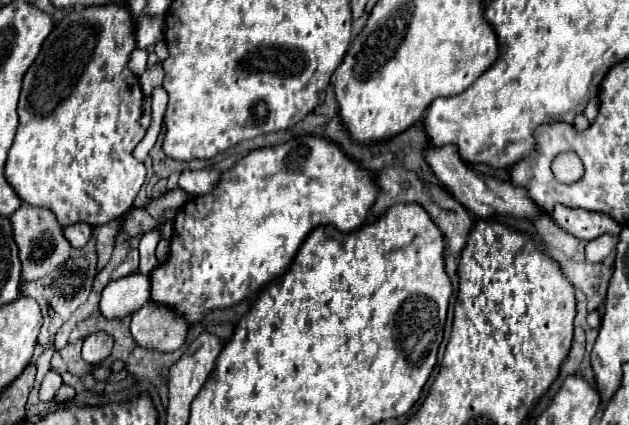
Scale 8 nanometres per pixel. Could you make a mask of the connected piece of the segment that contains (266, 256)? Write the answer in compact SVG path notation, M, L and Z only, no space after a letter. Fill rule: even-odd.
M300 136L278 146L258 148L238 160L234 168L224 170L212 192L194 196L176 212L170 254L162 264L156 264L150 274L150 298L152 302L178 312L188 326L194 326L208 312L242 302L272 278L286 272L314 228L334 226L338 232L356 230L366 220L376 196L378 186L374 184L374 178L358 168L354 160L344 156L340 146L326 138Z

